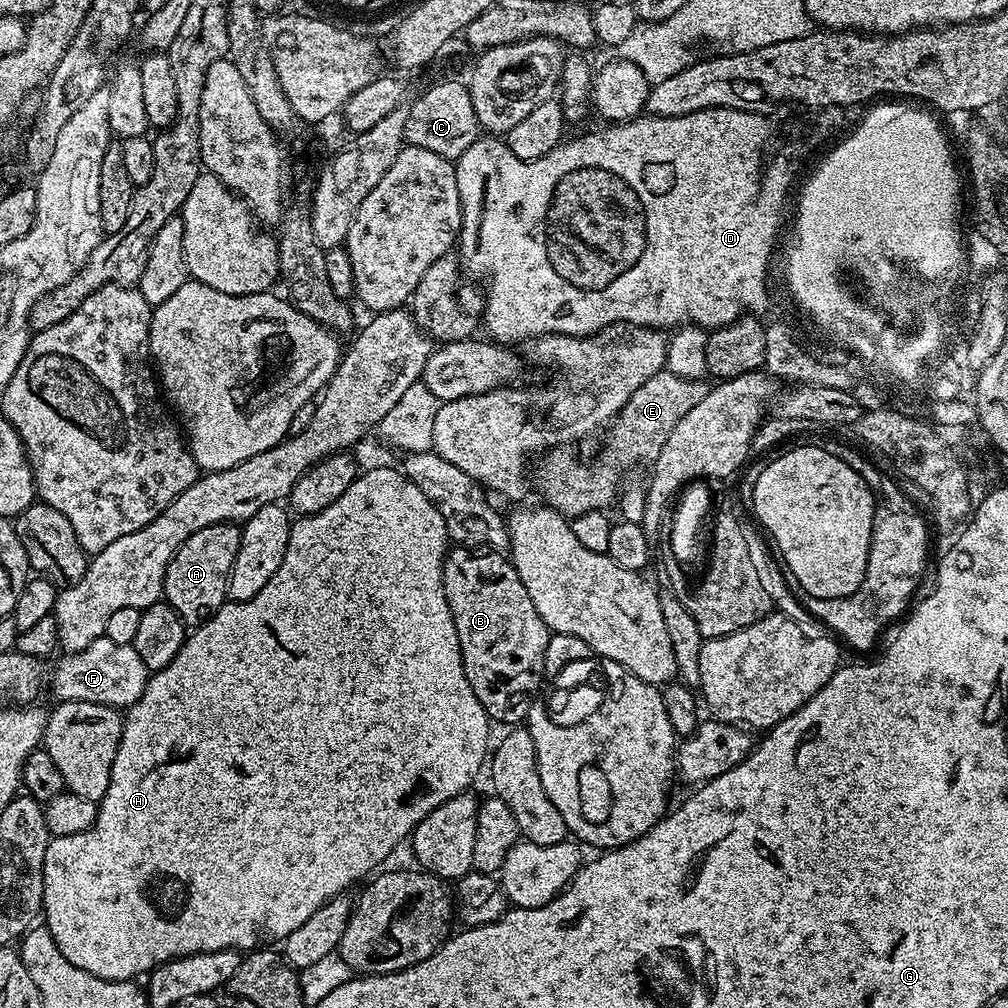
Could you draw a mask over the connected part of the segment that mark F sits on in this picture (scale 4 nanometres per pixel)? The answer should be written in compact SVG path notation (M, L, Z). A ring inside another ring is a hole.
M102 635L80 652L61 657L52 668L52 692L57 701L98 702L117 710L127 710L142 698L142 690L146 690L150 673L132 644L110 642L110 638Z

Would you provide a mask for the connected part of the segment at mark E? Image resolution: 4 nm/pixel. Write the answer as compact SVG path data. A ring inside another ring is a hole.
M666 370L654 373L650 378L646 378L646 382L642 382L642 386L638 386L638 390L634 390L634 394L630 394L630 398L626 402L626 406L622 406L622 410L617 414L616 419L612 421L607 429L608 437L604 440L604 449L600 452L600 457L592 464L592 472L584 464L576 461L576 456L567 447L549 448L535 461L536 464L536 480L544 487L544 492L548 495L546 500L547 507L553 508L555 512L561 512L565 518L571 518L578 514L586 514L589 510L608 510L617 503L618 493L622 488L624 472L631 470L635 464L651 462L655 460L656 455L662 450L662 446L666 446L666 438L670 438L670 430L674 430L674 426L678 426L678 422L682 418L686 418L686 414L690 414L690 410L694 410L694 406L698 406L698 402L702 402L702 398L706 398L709 385L704 380L691 380L690 378L682 378L678 374L670 374Z

